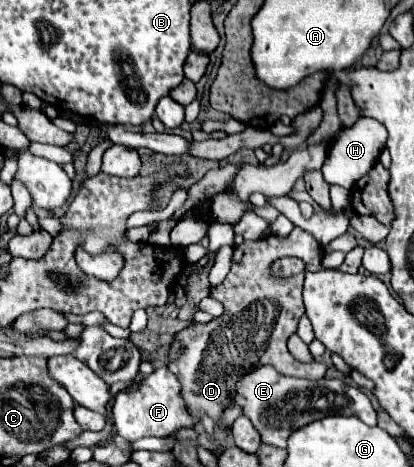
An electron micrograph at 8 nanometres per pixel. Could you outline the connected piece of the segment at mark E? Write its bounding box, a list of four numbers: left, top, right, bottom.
[234,366,378,448]

